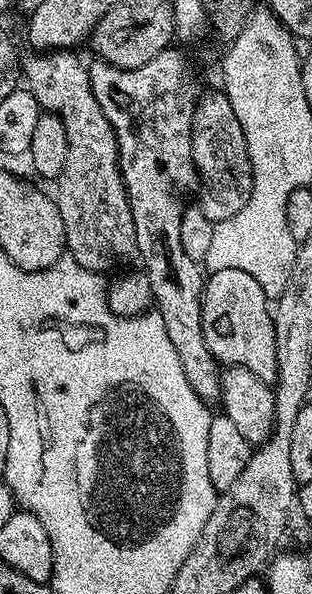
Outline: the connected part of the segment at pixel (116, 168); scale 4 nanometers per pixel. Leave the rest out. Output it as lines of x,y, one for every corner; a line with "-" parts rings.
52,50
49,52
34,52
30,59
23,61
20,66
21,73
24,75
25,85
32,92
32,96
36,96
39,107
45,113
60,116
60,120
64,124
64,132
68,132
68,161
64,163
64,172
56,179
58,186
58,194
56,193
56,201
60,208
60,220
64,220
64,236
66,237
66,248
69,257
75,258
84,268
95,272
107,272
106,270
114,270
117,266
120,268
129,267
130,261
138,258
138,249
136,248
136,224
132,224
132,208
128,200
128,192
126,185
122,179
122,168
118,163
118,141
114,135
112,124
108,124
108,116
104,116
104,112
100,108
100,104
96,104
96,96
92,96
92,84
90,83
90,72
87,63
81,62
77,58
77,53
69,50

